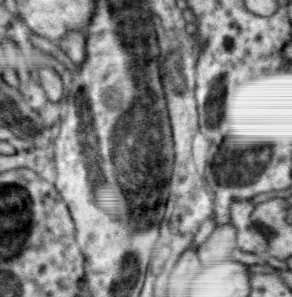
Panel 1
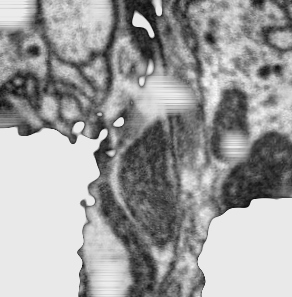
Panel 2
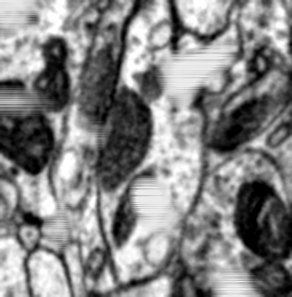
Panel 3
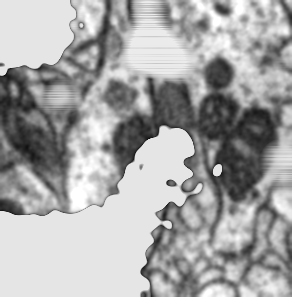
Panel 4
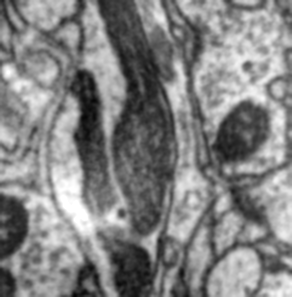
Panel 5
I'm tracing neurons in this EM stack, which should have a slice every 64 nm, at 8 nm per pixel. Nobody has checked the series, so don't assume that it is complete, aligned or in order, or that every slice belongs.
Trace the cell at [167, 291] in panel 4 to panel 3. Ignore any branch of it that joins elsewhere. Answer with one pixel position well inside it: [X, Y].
[94, 262]

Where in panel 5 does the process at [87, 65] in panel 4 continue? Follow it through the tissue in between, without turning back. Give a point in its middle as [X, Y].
[68, 35]

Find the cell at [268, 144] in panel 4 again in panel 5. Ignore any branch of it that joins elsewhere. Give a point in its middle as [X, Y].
[242, 59]

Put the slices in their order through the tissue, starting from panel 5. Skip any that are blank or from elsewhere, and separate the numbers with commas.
5, 1, 2, 3, 4

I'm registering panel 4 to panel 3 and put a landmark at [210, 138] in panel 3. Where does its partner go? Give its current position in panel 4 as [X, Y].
[55, 153]

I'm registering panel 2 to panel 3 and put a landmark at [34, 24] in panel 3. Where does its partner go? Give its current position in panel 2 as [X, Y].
[261, 76]

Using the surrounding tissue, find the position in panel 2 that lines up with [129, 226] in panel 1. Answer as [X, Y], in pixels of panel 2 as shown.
[138, 243]

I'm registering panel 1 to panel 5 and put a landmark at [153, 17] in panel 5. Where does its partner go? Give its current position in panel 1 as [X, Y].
[170, 19]

